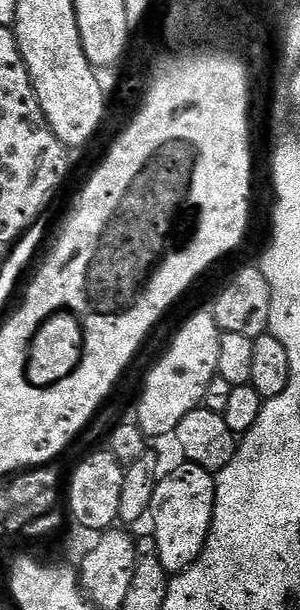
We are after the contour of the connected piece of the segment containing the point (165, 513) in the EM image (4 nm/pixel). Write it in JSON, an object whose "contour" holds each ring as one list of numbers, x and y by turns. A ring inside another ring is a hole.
{"contour":[[182,463,182,466,157,480,148,519,154,529,158,561,166,574,180,574,190,564,196,563,208,540,215,504,215,476,195,463]]}

